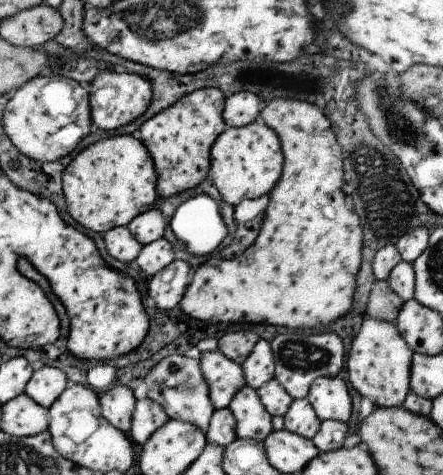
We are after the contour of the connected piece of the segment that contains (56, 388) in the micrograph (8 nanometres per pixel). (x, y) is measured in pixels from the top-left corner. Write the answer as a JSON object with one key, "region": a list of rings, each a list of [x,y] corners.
{"region":[[[37,365],[25,393],[36,400],[38,404],[49,409],[64,389],[67,389],[66,377],[62,371],[52,369],[47,365]]]}

